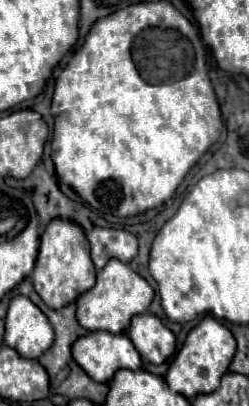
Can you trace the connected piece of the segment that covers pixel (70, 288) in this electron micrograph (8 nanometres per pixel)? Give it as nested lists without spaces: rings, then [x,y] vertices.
[[[54,218],[40,236],[40,250],[32,272],[34,290],[48,308],[60,310],[62,306],[74,302],[82,292],[92,288],[94,282],[96,282],[96,268],[90,260],[90,250],[84,230],[70,220]]]

